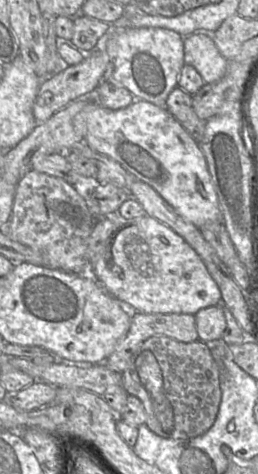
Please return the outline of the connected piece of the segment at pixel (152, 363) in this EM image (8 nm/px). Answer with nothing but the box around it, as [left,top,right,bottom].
[122,336,220,439]

